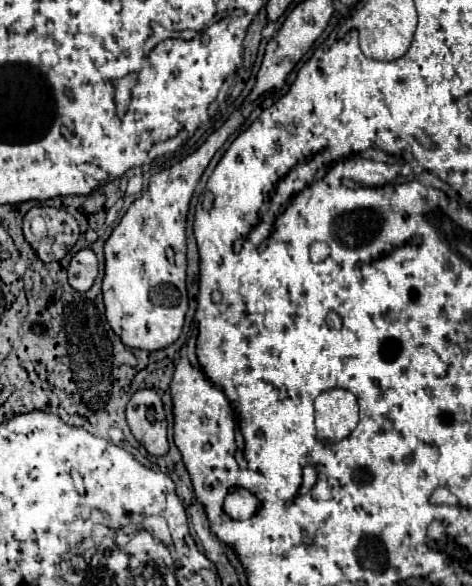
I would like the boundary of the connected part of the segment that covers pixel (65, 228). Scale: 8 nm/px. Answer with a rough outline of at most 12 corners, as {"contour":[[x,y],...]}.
{"contour":[[33,207],[23,235],[43,263],[61,261],[79,239],[77,221]]}

